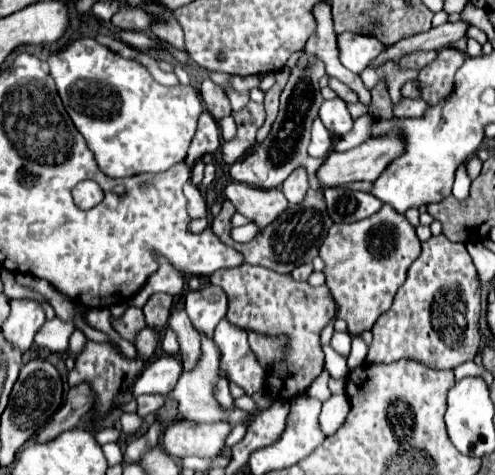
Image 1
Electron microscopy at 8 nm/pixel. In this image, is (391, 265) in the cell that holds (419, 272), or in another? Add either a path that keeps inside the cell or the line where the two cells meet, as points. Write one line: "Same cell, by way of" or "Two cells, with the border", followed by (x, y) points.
Two cells, with the border (372, 331), (378, 318), (385, 314), (390, 309), (390, 306), (392, 306), (398, 288), (404, 285), (410, 266), (419, 258), (421, 243)

